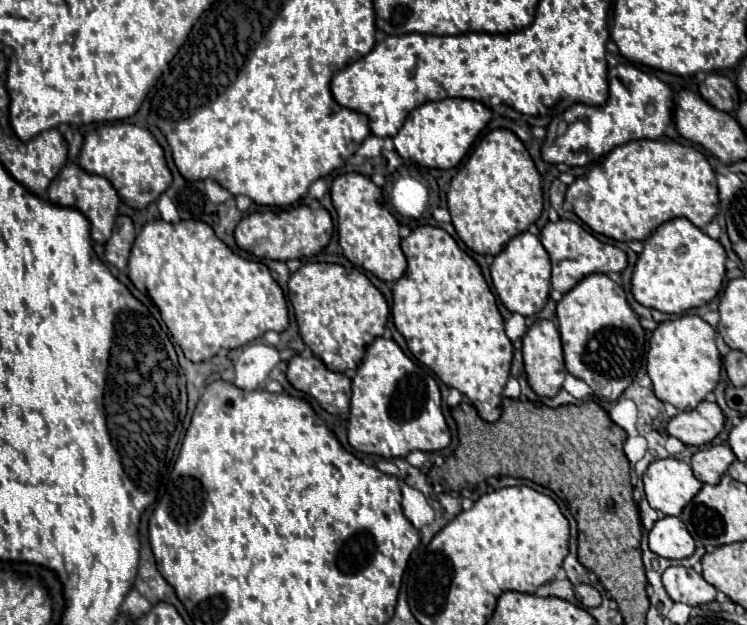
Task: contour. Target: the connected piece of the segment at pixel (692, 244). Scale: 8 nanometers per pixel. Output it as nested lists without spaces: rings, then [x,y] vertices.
[[[689,219],[663,223],[647,241],[639,255],[631,279],[633,297],[651,309],[663,313],[683,313],[701,307],[717,297],[725,277],[725,249]]]

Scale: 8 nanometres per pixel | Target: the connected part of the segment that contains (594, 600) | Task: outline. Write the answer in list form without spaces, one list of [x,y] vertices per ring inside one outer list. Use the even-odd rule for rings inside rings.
[[[577,585],[575,587],[575,597],[585,605],[585,607],[597,607],[601,605],[601,595],[593,585]]]

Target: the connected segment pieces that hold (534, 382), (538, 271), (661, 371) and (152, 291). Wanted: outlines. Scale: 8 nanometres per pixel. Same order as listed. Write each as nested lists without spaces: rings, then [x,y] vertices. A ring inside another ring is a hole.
[[[535,321],[523,337],[523,359],[527,381],[541,397],[555,397],[567,375],[561,337],[553,321]]]
[[[529,231],[515,235],[495,257],[491,265],[491,277],[501,303],[511,313],[519,313],[525,317],[539,313],[545,307],[551,291],[551,261],[545,247],[541,245],[541,239]]]
[[[681,315],[661,323],[651,337],[647,373],[657,399],[675,405],[679,411],[693,411],[721,379],[721,355],[715,345],[715,329],[697,315]]]
[[[163,219],[147,223],[137,235],[129,257],[129,279],[137,289],[147,289],[151,299],[161,311],[165,325],[173,339],[181,345],[189,361],[211,359],[219,347],[237,349],[245,343],[261,337],[267,331],[285,331],[289,327],[289,313],[283,289],[271,277],[269,269],[261,261],[243,259],[233,253],[211,229],[211,225],[195,219],[167,223]]]

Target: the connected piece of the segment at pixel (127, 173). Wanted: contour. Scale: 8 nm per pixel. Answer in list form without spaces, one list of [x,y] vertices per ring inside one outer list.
[[[105,123],[91,131],[85,137],[79,165],[87,173],[97,173],[107,177],[119,195],[133,209],[143,209],[155,201],[173,181],[173,175],[167,167],[163,147],[157,143],[155,135],[149,129],[137,127],[133,123]]]

